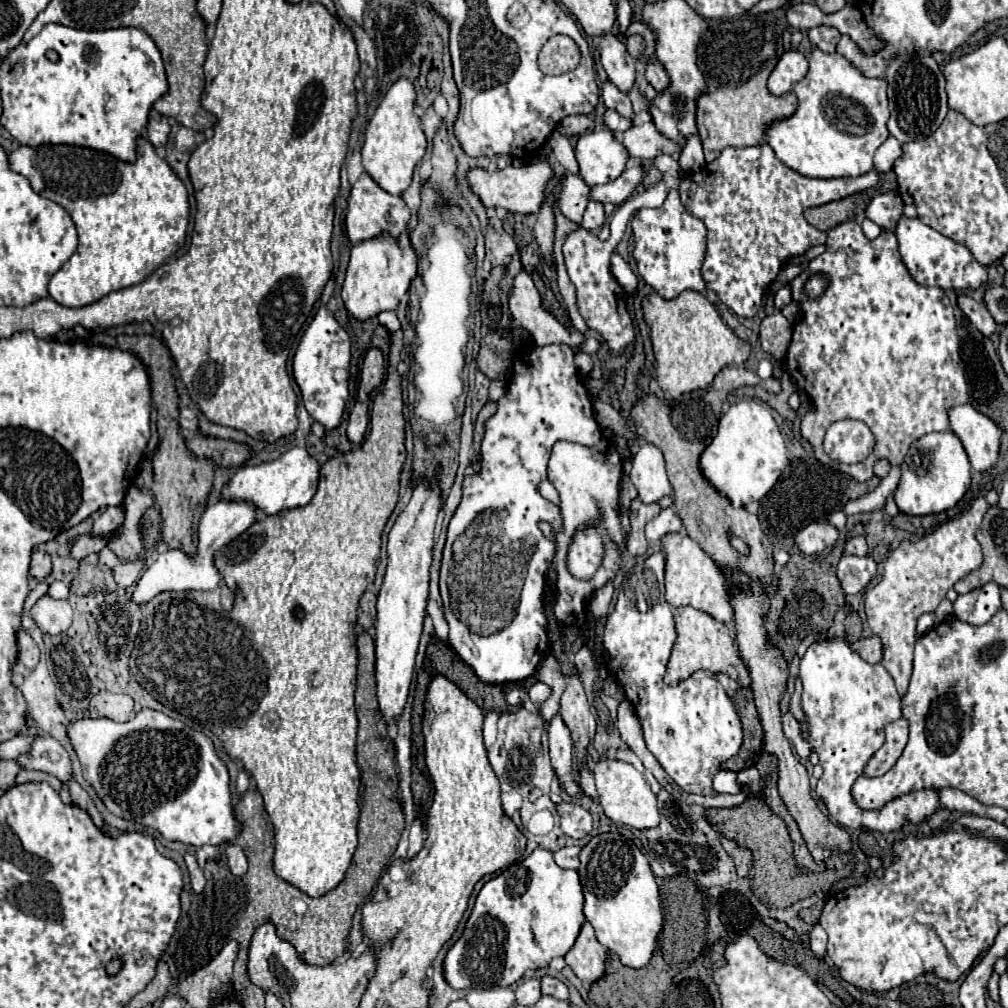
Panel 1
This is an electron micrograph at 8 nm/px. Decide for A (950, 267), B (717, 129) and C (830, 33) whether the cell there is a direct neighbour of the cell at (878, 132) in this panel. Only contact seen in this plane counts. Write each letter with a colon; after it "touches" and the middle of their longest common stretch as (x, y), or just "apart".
A: apart
B: touches (783, 117)
C: touches (823, 51)

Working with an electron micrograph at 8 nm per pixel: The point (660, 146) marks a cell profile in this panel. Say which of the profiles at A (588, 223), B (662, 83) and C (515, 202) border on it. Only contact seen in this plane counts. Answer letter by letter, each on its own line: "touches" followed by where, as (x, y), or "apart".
A: apart
B: apart
C: apart

